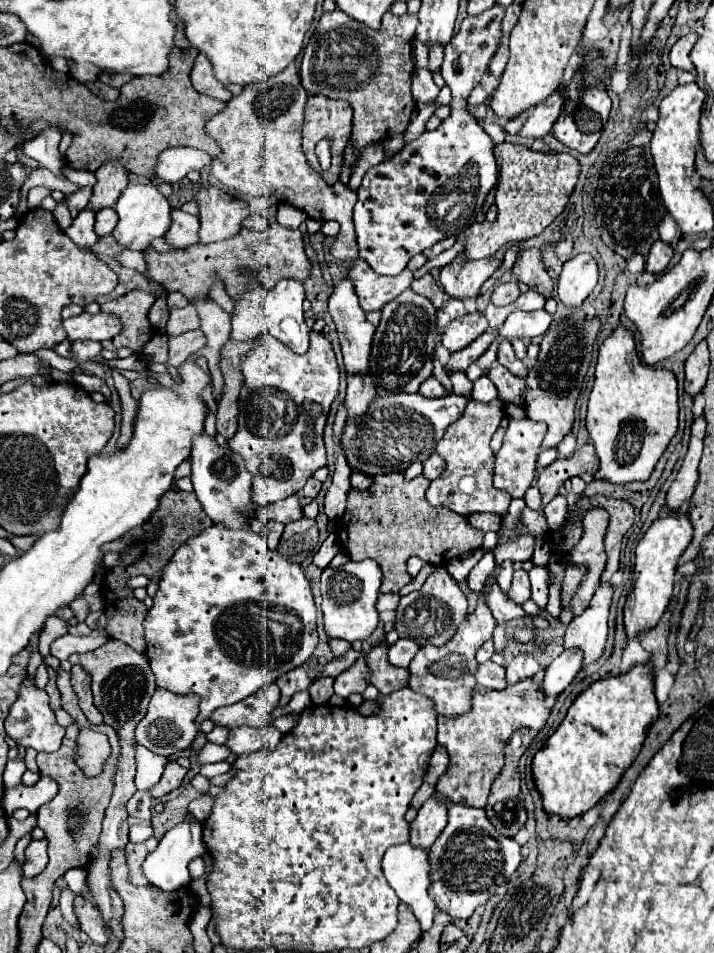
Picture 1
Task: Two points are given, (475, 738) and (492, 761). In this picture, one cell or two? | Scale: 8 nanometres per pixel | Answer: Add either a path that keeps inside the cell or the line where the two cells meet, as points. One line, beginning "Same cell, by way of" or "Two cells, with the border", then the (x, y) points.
Same cell, by way of (480, 753)

